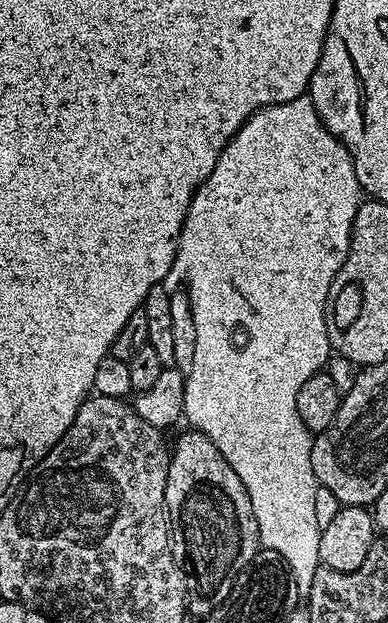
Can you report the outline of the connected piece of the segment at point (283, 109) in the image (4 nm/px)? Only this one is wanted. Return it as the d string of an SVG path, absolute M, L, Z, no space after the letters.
M305 95L290 103L260 109L235 133L227 147L220 152L218 163L214 163L214 171L210 171L208 178L197 187L196 194L193 195L190 207L186 211L186 219L180 232L180 243L176 247L175 268L181 269L188 276L186 292L192 302L197 332L193 365L189 367L184 378L183 420L188 420L192 424L189 426L195 432L205 433L214 443L214 447L222 451L226 463L234 467L238 479L242 479L250 495L254 519L258 523L261 546L278 551L278 555L282 555L292 576L295 596L300 599L306 599L310 595L314 575L322 566L318 555L321 530L318 527L318 518L314 515L314 491L318 482L310 463L314 437L298 415L298 391L302 391L302 383L306 383L306 379L310 379L327 366L328 358L333 352L334 341L333 338L328 338L328 317L324 314L324 308L329 308L328 293L336 285L336 273L346 261L348 248L352 242L354 215L358 215L361 204L362 190L358 183L358 175L354 175L350 151L324 126L312 98Z

